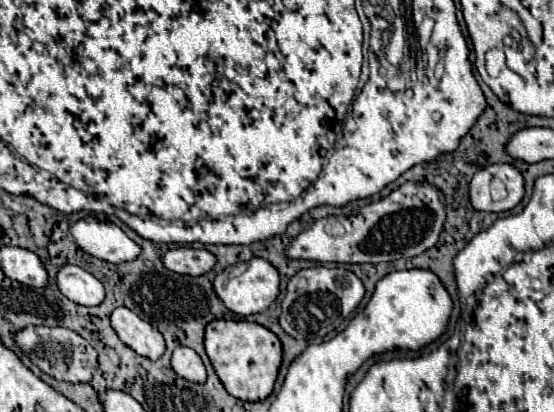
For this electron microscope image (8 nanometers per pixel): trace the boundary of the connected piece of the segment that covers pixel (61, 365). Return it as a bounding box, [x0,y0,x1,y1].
[17,326,97,382]

